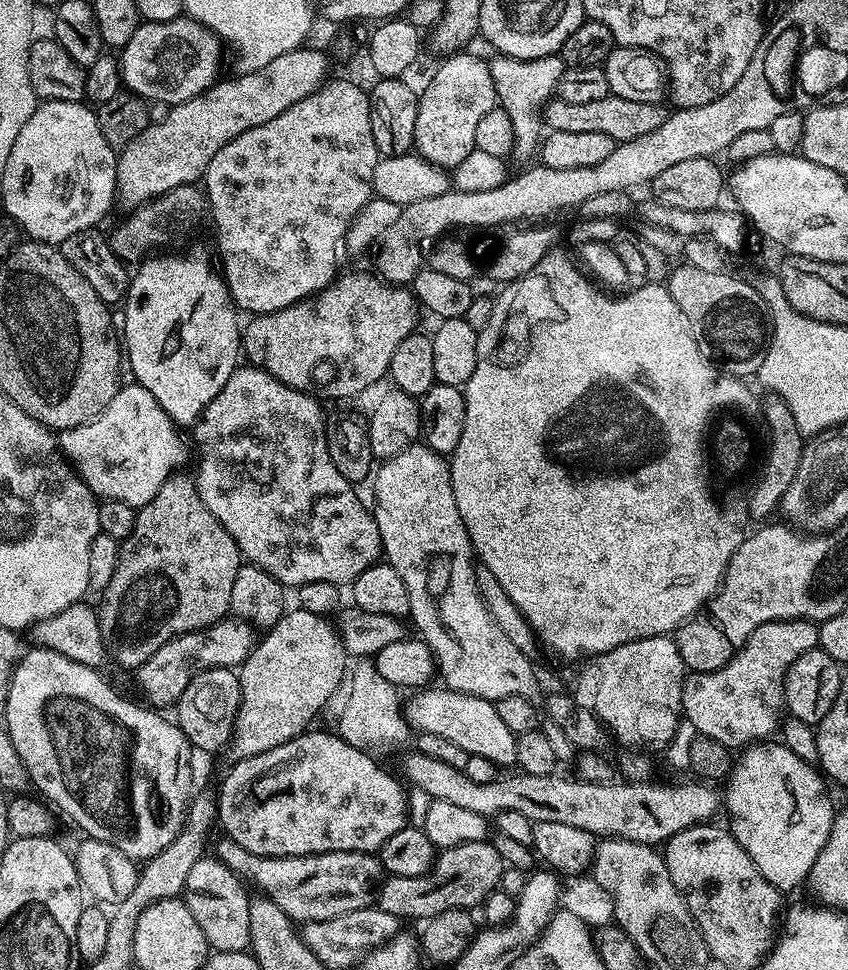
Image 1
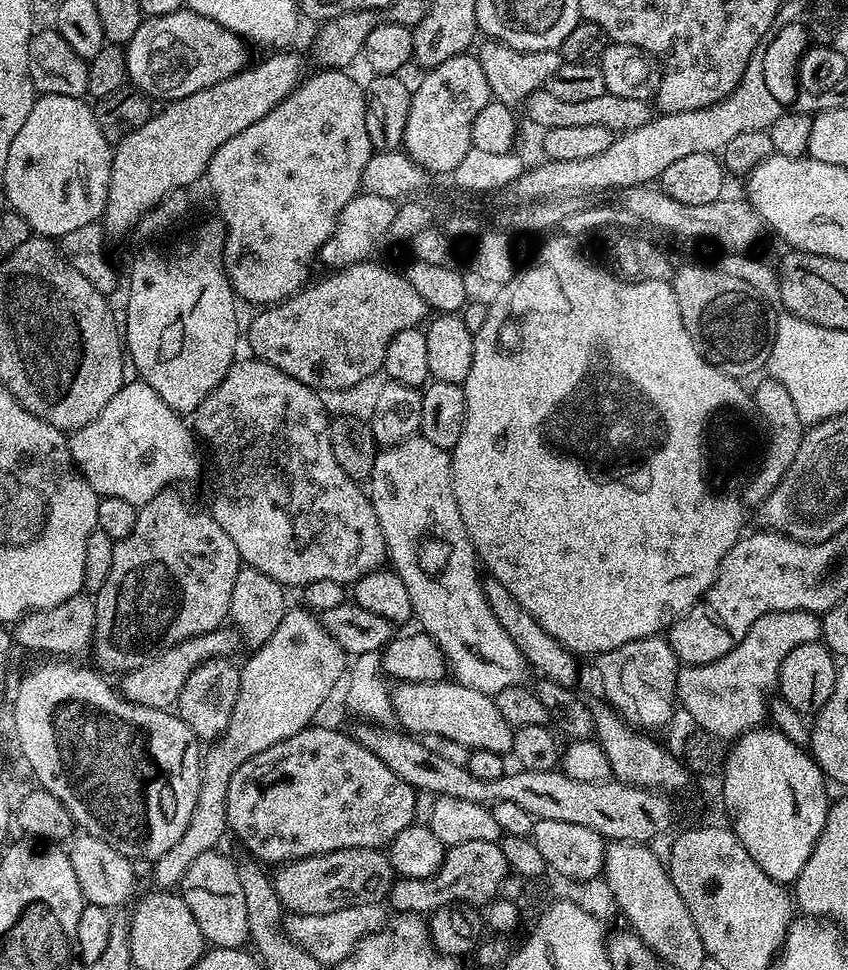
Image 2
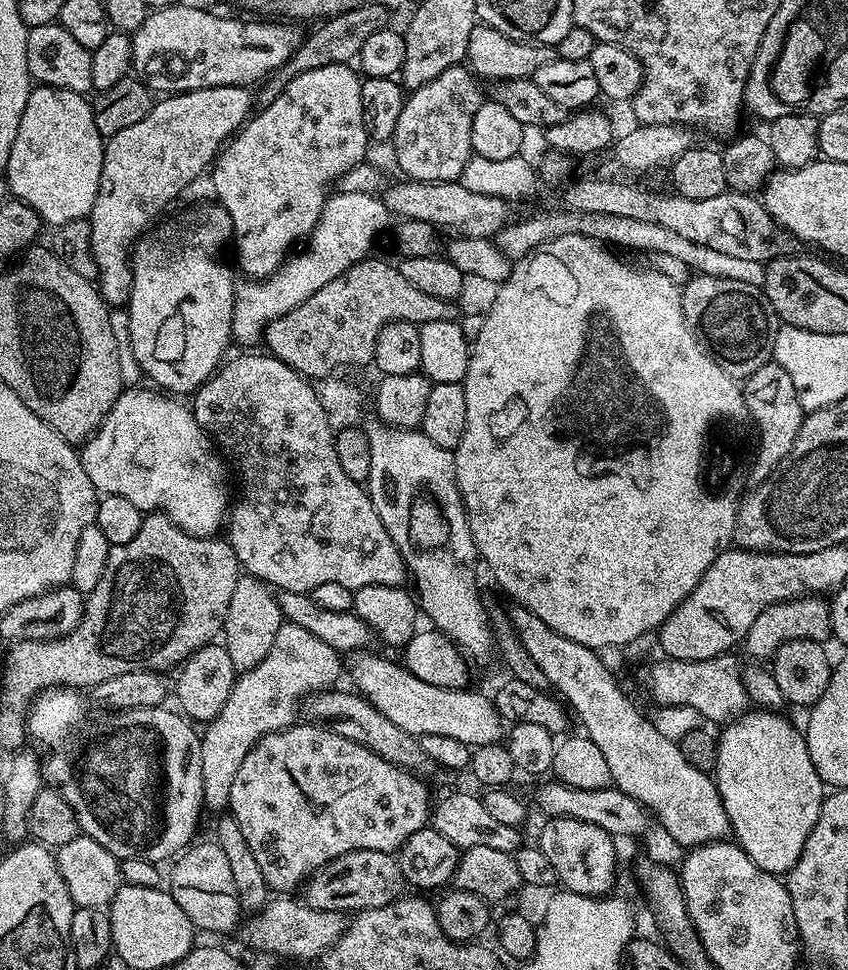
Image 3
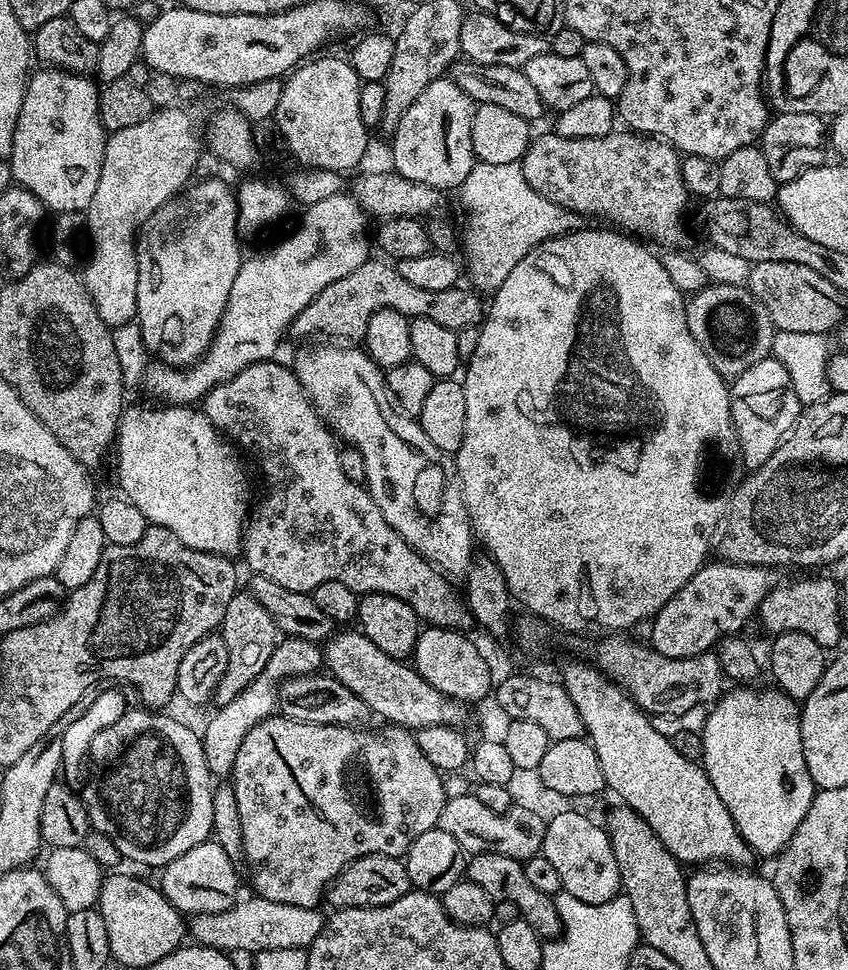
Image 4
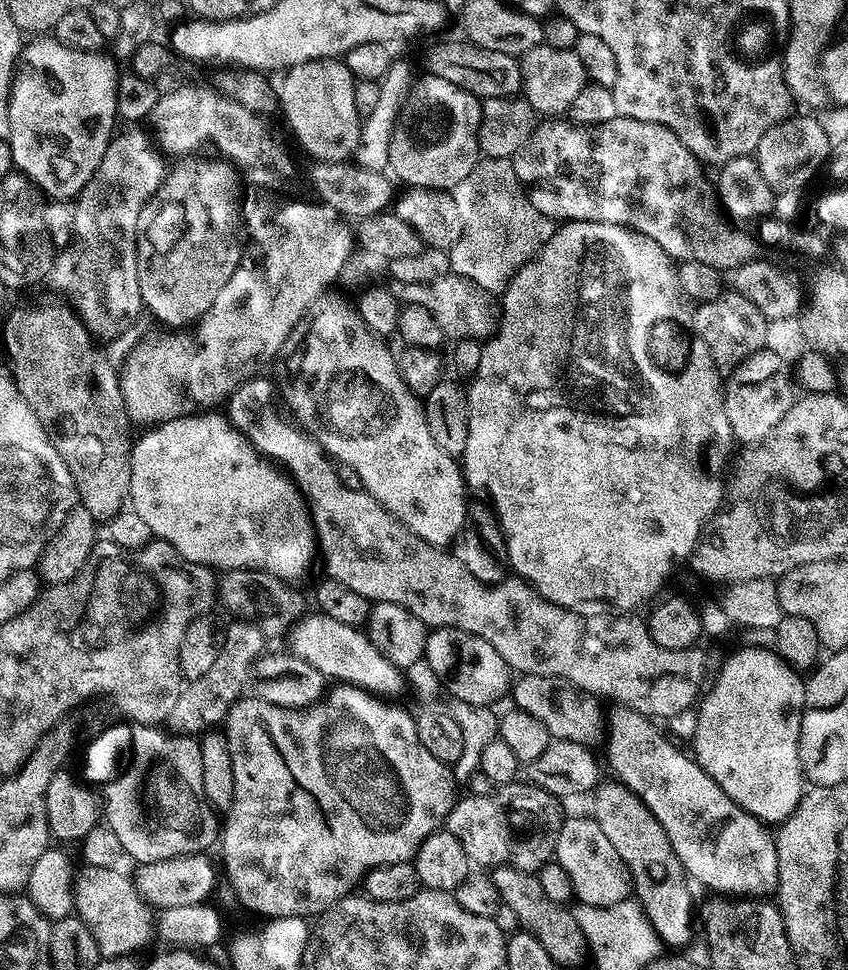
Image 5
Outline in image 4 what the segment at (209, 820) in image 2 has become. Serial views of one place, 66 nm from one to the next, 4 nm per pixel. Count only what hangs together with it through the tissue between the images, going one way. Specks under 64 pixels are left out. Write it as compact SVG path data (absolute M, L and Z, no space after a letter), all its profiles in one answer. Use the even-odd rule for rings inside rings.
M290 636L281 639L277 643L274 654L270 654L270 662L266 662L266 670L262 670L262 674L258 674L258 678L254 678L254 682L250 682L250 686L246 686L246 690L238 693L233 700L219 705L215 710L216 713L208 720L204 732L202 728L202 739L204 741L204 753L206 754L206 766L212 771L213 777L228 778L231 777L232 767L234 766L234 758L238 754L238 746L242 746L242 738L246 738L246 734L258 722L262 722L266 717L273 715L278 708L278 689L285 680L294 676L306 676L316 674L322 668L322 648L319 643L303 640L297 636Z

